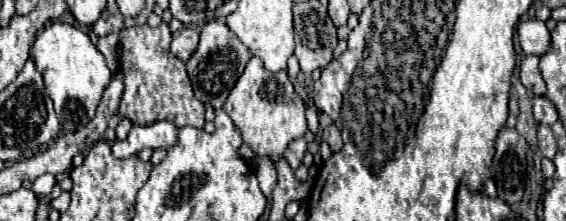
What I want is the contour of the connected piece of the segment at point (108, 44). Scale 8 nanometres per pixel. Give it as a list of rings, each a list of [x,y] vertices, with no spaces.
[[[111,33],[111,35],[105,35],[97,41],[97,49],[103,53],[103,57],[107,59],[107,67],[115,73],[119,69],[119,57],[117,57],[117,35]]]

